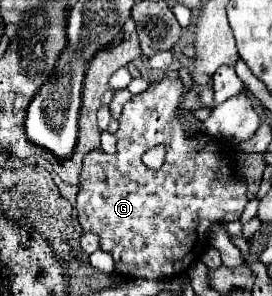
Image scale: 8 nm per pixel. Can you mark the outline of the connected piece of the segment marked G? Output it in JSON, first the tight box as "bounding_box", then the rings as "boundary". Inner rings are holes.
{"bounding_box":[77,77,247,279],"boundary":[[[163,77],[157,83],[149,83],[147,91],[133,95],[123,107],[119,131],[115,133],[117,151],[109,155],[101,149],[93,149],[83,161],[77,193],[79,225],[85,231],[99,235],[101,249],[113,255],[115,273],[129,279],[161,279],[187,271],[207,251],[213,225],[239,221],[247,205],[247,181],[231,159],[229,143],[225,139],[209,139],[205,133],[197,133],[193,137],[187,135],[179,113],[179,103],[185,93],[187,89],[177,77]],[[155,145],[167,147],[167,157],[159,171],[149,169],[141,161],[141,155]]]}

